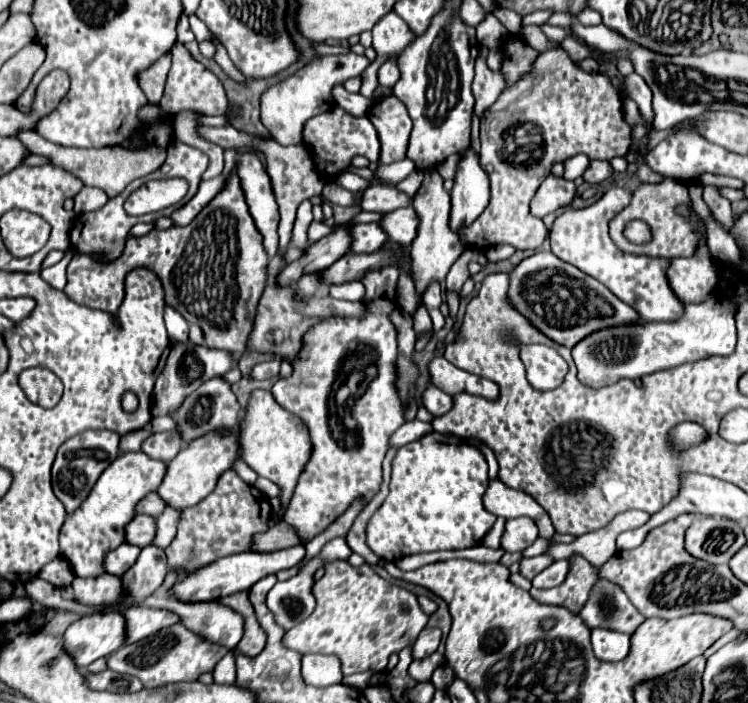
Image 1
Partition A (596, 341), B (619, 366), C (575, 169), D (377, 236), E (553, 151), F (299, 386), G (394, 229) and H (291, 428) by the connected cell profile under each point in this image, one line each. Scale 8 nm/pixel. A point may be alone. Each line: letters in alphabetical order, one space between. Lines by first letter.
A B
C
D
E
F
G
H

